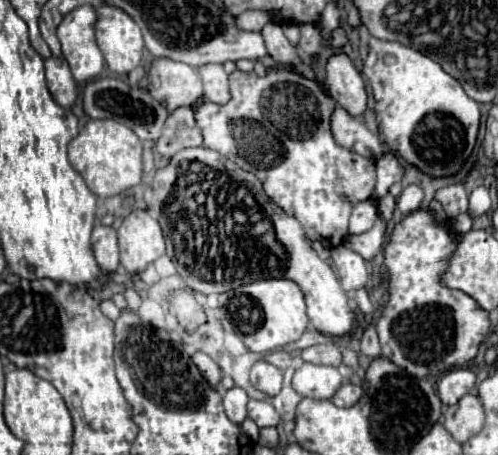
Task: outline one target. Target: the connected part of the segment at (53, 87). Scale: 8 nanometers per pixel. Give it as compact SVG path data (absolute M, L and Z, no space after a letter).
M50 57L44 61L48 91L54 101L62 107L72 107L78 97L78 85L70 73L70 67L64 57Z

